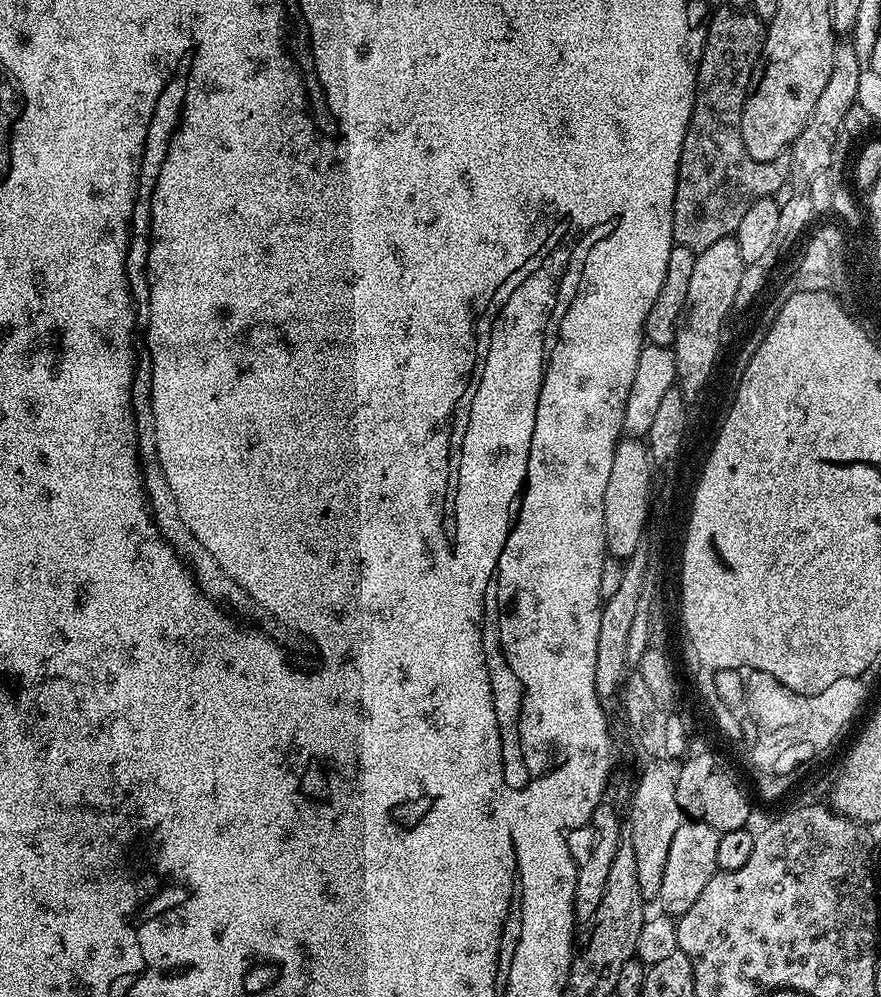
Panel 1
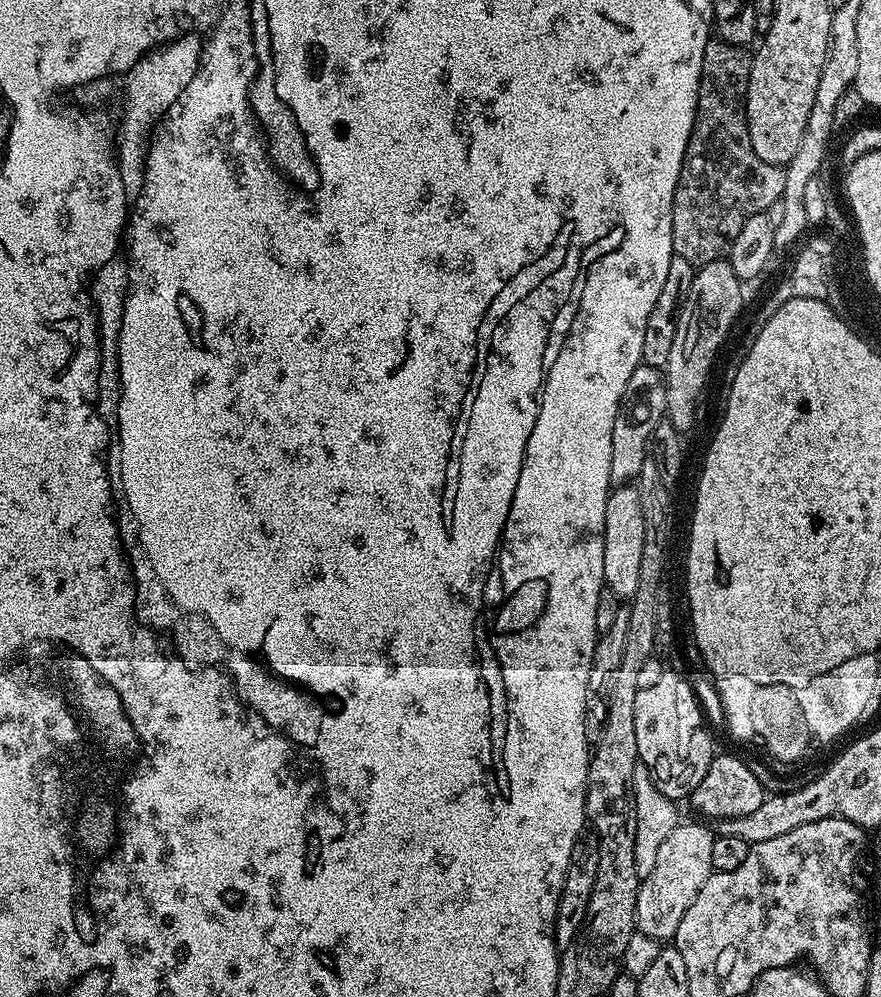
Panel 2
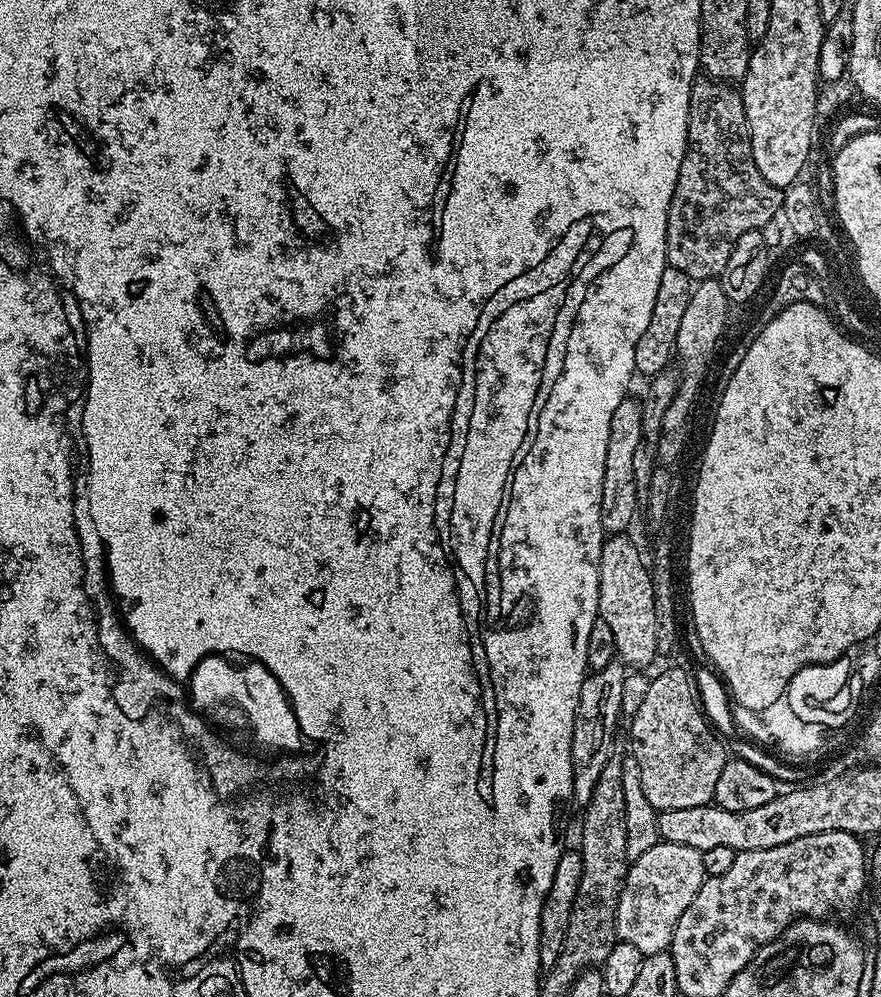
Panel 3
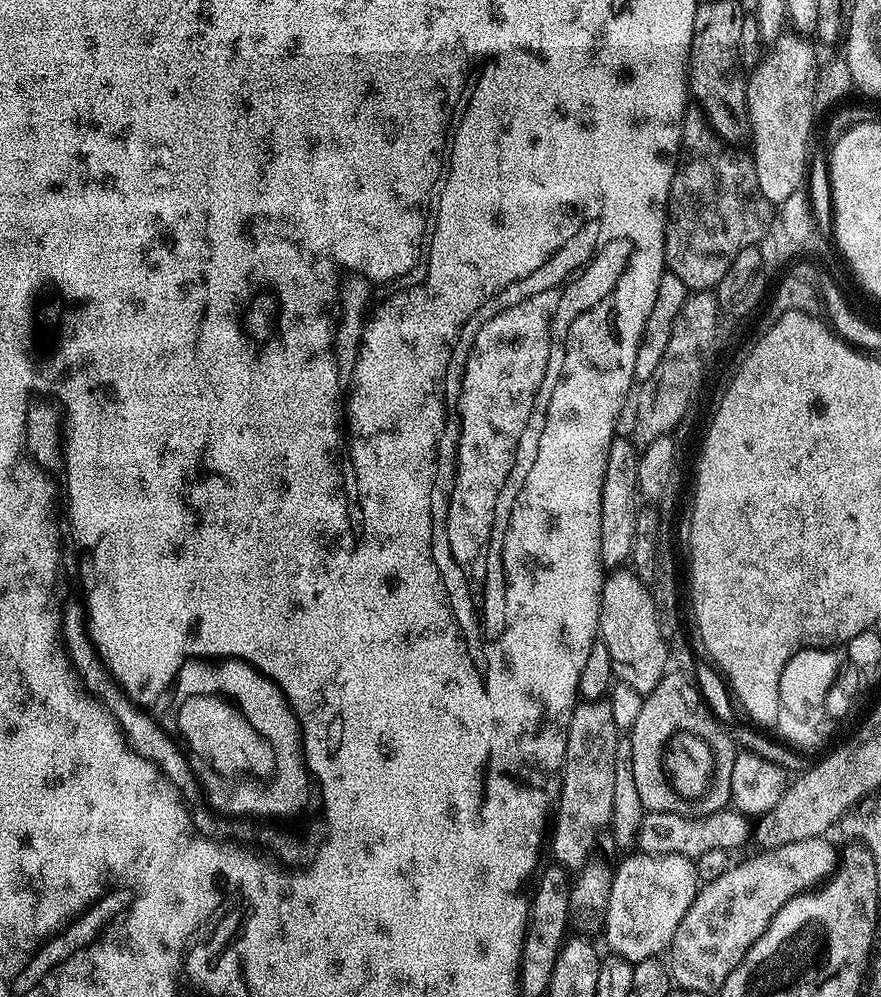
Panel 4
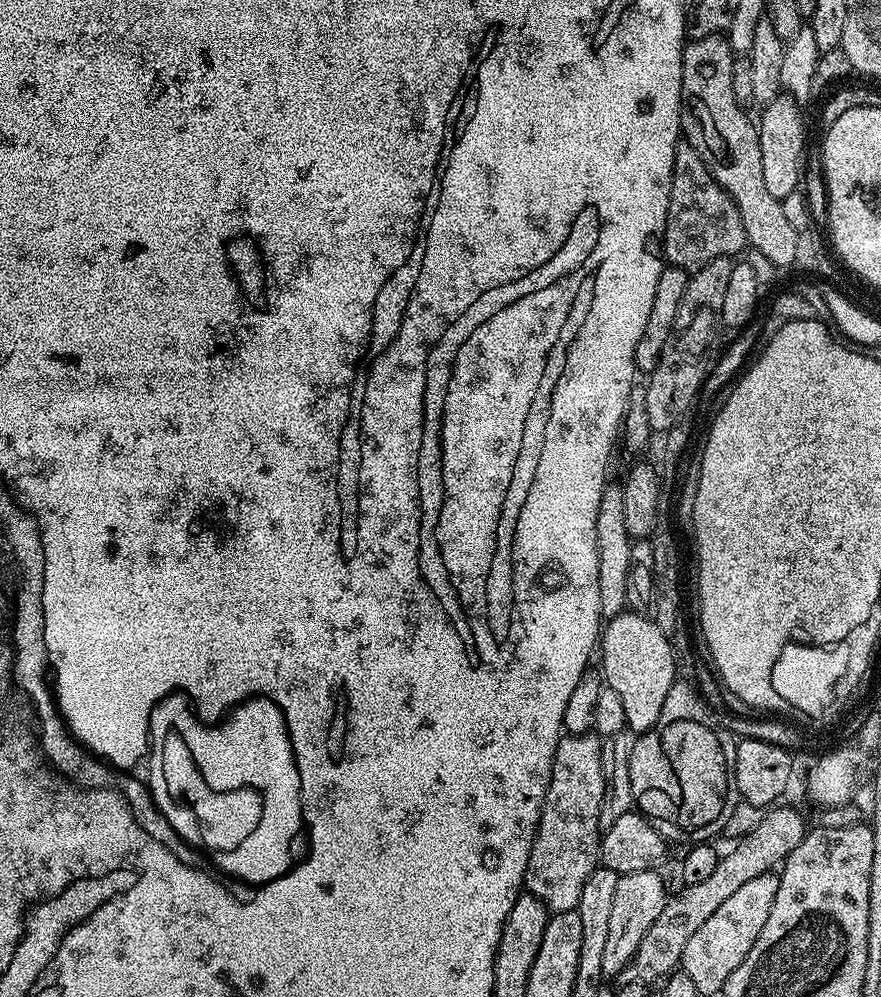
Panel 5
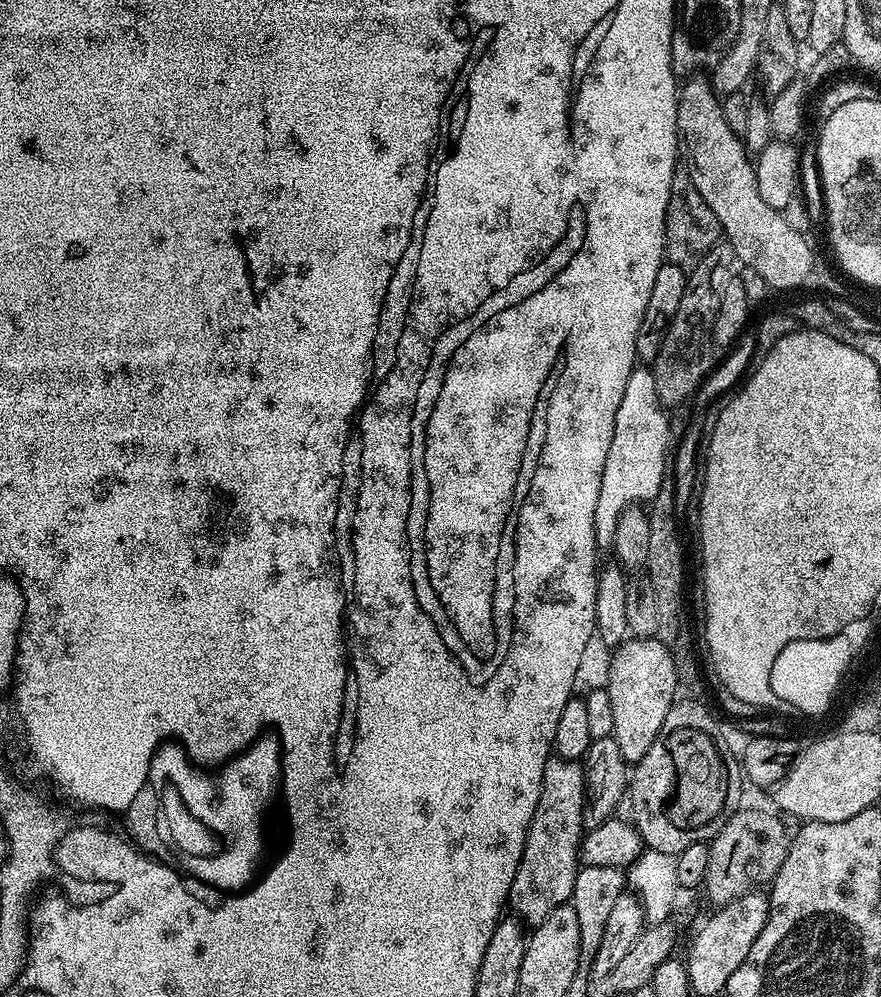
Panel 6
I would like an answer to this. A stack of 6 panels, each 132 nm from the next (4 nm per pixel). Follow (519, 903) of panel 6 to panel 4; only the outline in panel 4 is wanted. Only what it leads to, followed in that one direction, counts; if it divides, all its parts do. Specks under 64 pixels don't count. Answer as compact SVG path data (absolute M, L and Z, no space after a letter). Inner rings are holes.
M607 699L577 703L572 712L564 764L560 767L560 794L550 824L550 844L555 863L565 870L580 870L593 859L592 851L612 823L614 762L618 730Z

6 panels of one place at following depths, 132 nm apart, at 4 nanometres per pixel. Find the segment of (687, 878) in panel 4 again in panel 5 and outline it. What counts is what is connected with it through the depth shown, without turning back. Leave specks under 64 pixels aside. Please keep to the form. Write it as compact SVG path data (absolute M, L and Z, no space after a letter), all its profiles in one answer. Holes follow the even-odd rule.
M659 871L625 872L619 877L614 895L614 906L611 907L610 928L607 931L606 950L603 951L602 970L605 977L619 977L620 972L638 950L638 942L654 926L654 918L662 914L664 903L670 895L669 889L664 889L664 880Z

